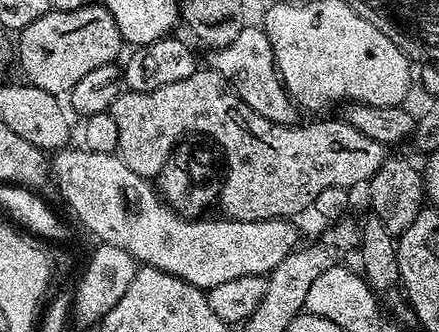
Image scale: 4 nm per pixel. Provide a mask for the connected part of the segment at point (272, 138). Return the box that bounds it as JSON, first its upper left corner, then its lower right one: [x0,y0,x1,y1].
[108,68,387,222]

